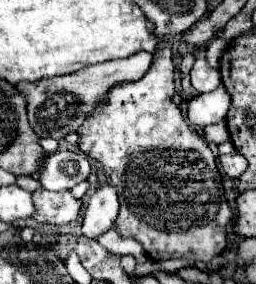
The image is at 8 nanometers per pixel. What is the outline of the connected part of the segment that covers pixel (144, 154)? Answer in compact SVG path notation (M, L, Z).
M159 40L159 48L155 50L155 60L151 64L151 70L147 72L147 76L143 76L143 80L137 80L135 84L119 84L119 88L111 90L111 96L107 98L107 104L103 108L99 108L99 112L95 112L95 116L91 116L91 120L83 122L83 128L77 132L81 136L79 140L79 148L81 152L85 152L87 156L95 158L97 162L103 164L107 182L111 186L117 188L119 194L119 218L117 218L117 232L121 238L135 238L139 244L143 244L147 256L155 262L159 260L195 260L195 262L211 262L217 254L221 254L225 250L227 244L227 226L233 222L233 210L229 208L225 194L223 194L223 180L221 174L217 170L215 164L215 156L209 150L207 142L197 134L195 128L189 128L189 124L183 120L181 110L173 104L173 96L175 96L175 84L173 84L173 76L175 76L175 68L173 68L173 60L171 60L171 46L165 40Z

